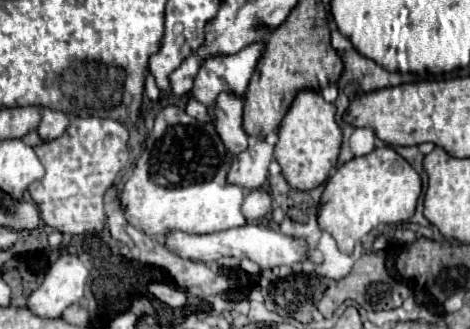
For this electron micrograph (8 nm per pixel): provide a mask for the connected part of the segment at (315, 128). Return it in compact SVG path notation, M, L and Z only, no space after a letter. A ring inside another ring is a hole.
M301 90L279 126L279 142L275 144L275 160L291 188L313 190L321 186L339 158L343 132L335 122L335 106L325 102L319 92Z

